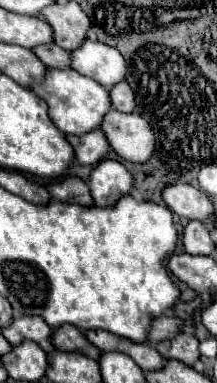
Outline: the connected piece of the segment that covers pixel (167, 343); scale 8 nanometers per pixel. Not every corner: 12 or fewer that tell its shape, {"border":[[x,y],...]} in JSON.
{"border":[[186,332],[158,342],[166,360],[192,366],[200,358],[198,340]]}

